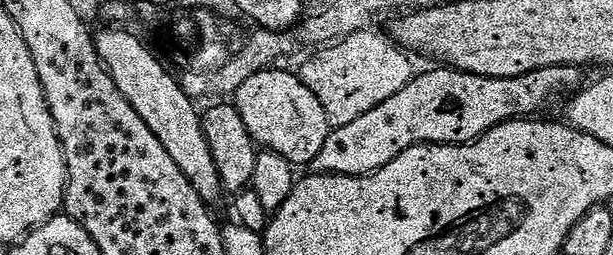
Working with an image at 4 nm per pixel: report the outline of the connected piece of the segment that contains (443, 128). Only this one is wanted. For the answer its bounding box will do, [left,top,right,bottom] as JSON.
[312,66,583,176]

